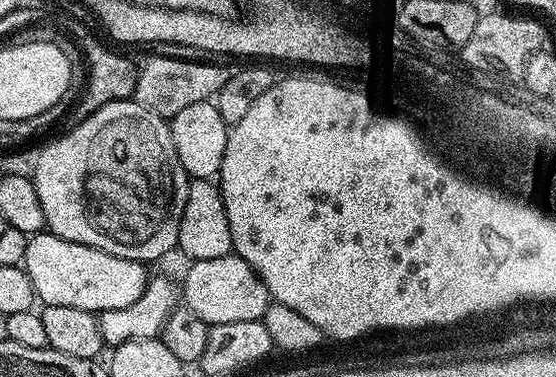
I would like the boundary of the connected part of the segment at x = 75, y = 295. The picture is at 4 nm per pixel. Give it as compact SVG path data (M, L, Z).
M48 230L30 235L23 267L31 278L34 297L42 305L75 306L75 310L94 314L131 306L151 279L151 272L142 261L119 258L79 242L67 242Z

